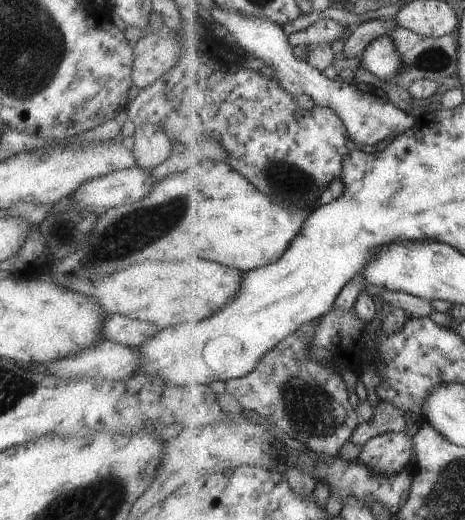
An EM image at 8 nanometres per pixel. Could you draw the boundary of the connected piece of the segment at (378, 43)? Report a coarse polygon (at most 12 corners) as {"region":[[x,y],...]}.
{"region":[[390,36],[375,38],[361,65],[381,80],[397,78],[403,58]]}

